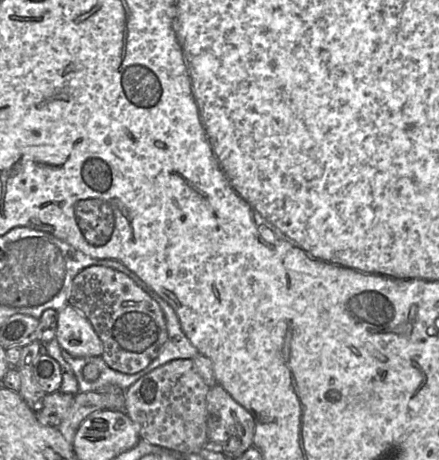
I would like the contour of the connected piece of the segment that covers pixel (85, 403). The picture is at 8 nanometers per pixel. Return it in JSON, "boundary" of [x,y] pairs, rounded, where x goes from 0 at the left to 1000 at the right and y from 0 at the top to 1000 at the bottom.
{"boundary":[[[180,852],[130,928],[148,957],[166,965],[171,946],[185,920],[212,896],[239,889],[235,883],[235,857],[226,852]]]}

